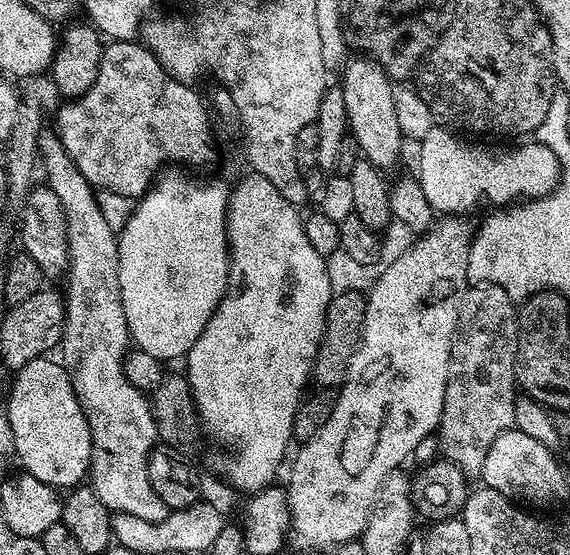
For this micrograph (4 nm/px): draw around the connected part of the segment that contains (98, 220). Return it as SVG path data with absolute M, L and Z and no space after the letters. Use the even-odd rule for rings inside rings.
M45 132L41 135L39 143L39 162L45 166L45 174L47 184L55 192L55 196L59 196L59 204L63 204L65 215L67 216L67 244L69 245L69 268L67 271L67 279L69 278L69 294L65 298L65 327L63 328L63 336L61 337L61 345L59 347L59 361L64 366L67 376L70 377L71 384L74 386L75 396L82 406L83 414L86 417L87 424L90 425L91 434L91 456L90 466L87 475L88 485L93 487L95 496L99 496L99 500L103 500L103 504L113 514L126 513L128 515L139 516L140 519L153 522L162 521L170 513L167 504L163 504L163 500L159 500L155 488L151 488L151 480L148 476L148 458L154 447L158 445L157 436L157 417L153 415L153 407L150 399L147 397L146 391L135 388L135 384L131 384L131 380L127 380L125 375L125 356L131 349L131 339L129 337L129 329L127 328L127 316L123 312L123 296L119 288L119 248L117 240L118 231L111 228L111 224L107 220L107 216L103 216L100 204L97 203L98 191L83 176L83 172L79 172L79 168L75 168L75 160L71 160L71 156L67 156L67 152L63 148L60 138L56 133Z

